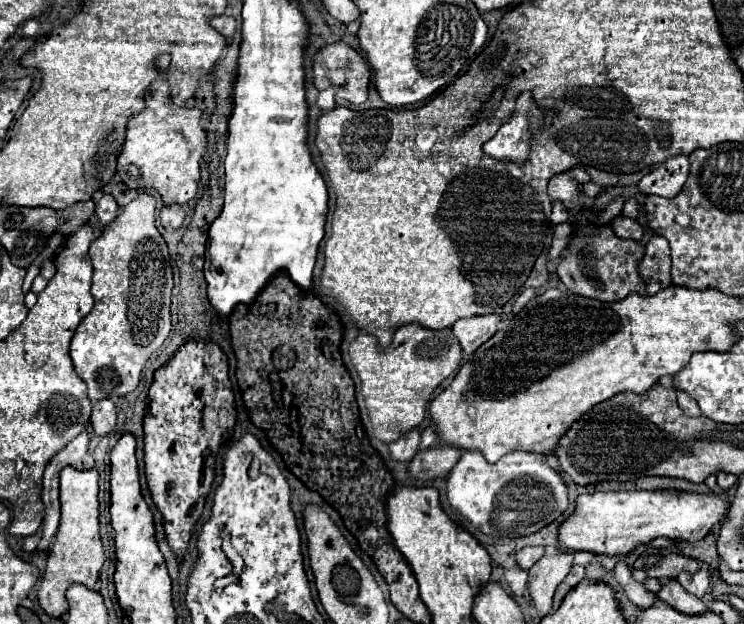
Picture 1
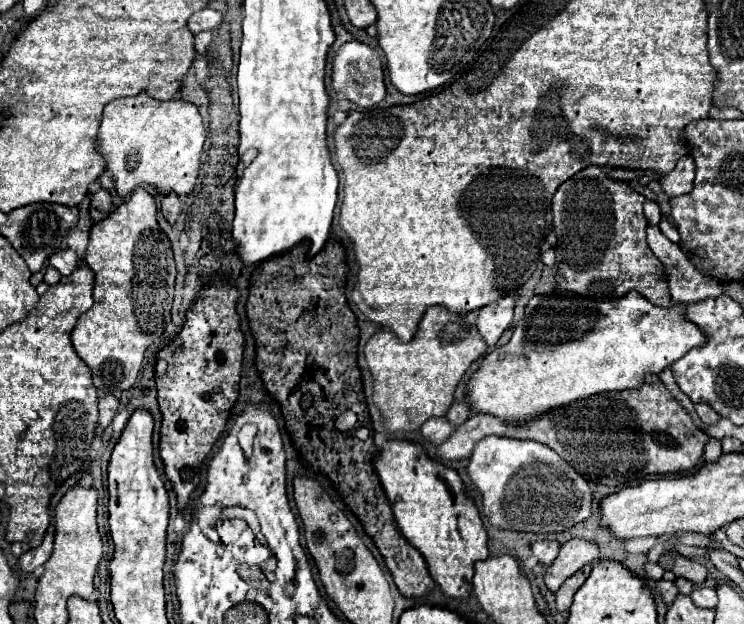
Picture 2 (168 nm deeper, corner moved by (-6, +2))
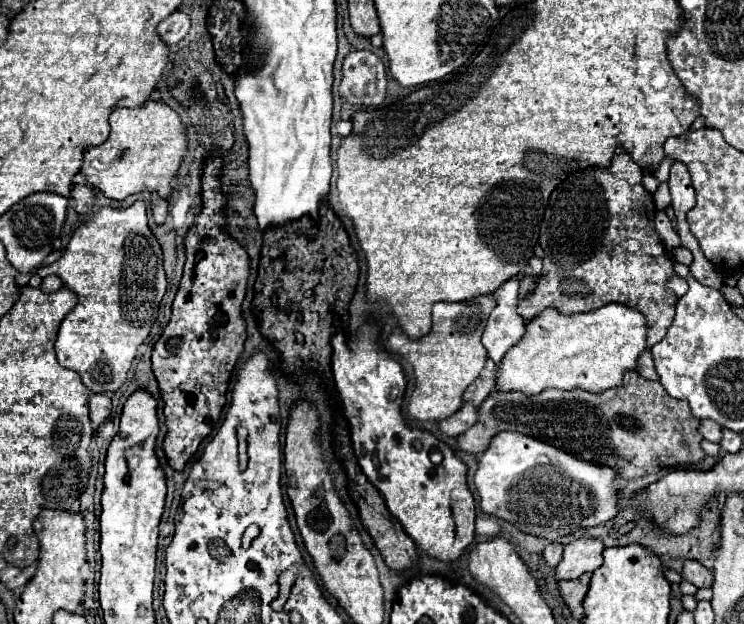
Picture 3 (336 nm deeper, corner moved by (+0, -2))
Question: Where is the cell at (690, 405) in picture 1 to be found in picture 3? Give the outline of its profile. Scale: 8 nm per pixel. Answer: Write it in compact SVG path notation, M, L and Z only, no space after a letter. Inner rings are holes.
M700 420L700 428L698 430L700 430L700 434L706 440L720 444L720 440L722 440L722 428L720 428L720 424L714 424L714 420Z

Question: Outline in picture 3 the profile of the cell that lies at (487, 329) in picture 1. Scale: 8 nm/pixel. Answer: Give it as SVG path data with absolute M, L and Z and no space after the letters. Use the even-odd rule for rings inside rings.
M514 276L514 280L502 284L502 288L494 292L498 306L492 310L482 334L482 344L496 366L502 362L502 356L508 352L508 348L518 344L526 332L526 324L516 312L518 284L520 278Z

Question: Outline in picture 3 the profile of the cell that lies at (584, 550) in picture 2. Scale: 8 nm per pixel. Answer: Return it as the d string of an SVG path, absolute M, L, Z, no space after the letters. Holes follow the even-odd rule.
M578 538L572 540L562 562L556 566L556 580L572 580L586 572L594 572L602 564L604 544L598 538Z

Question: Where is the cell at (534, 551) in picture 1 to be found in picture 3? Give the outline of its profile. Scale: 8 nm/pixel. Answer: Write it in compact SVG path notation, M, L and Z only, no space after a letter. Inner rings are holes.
M552 542L544 548L544 560L548 566L556 566L560 560L562 560L562 552L564 552L564 544L558 544L558 542Z

